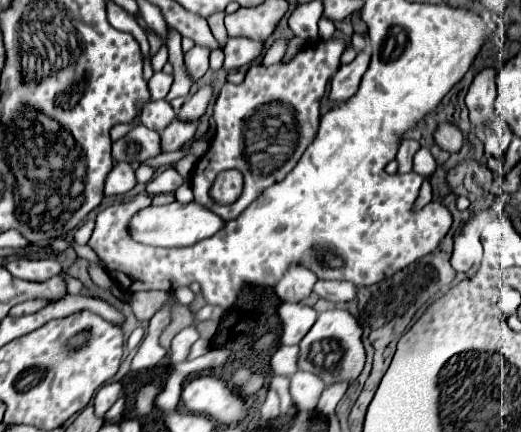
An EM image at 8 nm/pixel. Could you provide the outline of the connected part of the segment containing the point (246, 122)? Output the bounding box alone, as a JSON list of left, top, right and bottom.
[191,37,347,221]

